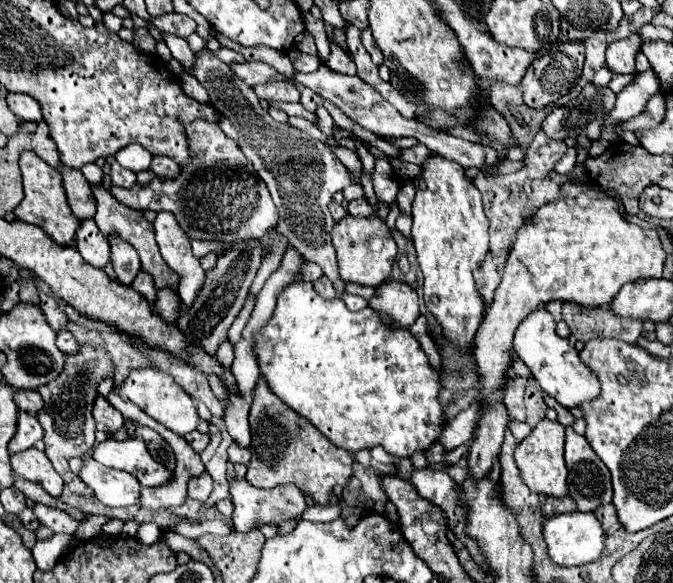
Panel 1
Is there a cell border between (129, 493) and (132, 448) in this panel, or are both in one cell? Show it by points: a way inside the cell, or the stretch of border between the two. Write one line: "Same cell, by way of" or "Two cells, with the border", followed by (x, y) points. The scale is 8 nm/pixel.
Two cells, with the border (91, 453), (99, 463), (113, 469), (120, 469), (121, 471), (131, 473), (142, 486)

